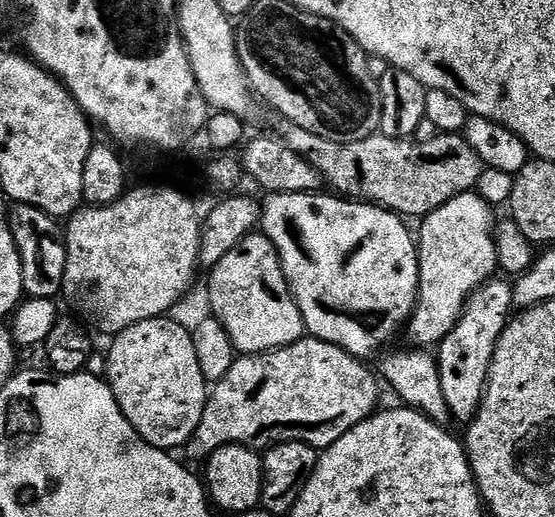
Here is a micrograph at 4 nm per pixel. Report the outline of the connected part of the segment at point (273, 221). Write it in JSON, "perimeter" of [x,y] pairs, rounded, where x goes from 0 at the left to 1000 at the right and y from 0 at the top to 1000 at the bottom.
{"perimeter":[[[488,371],[477,383],[479,389],[470,389],[468,395],[468,441],[472,433],[470,447],[490,466],[494,472],[494,482],[501,485],[501,503],[508,509],[508,528],[515,532],[515,551],[523,557],[523,569],[530,573],[532,586],[537,588],[537,596],[544,603],[544,611],[566,611],[566,580],[587,580],[587,588],[602,588],[602,596],[631,596],[631,603],[667,603],[667,596],[674,596],[674,603],[695,603],[695,611],[703,611],[703,619],[723,621],[728,627],[733,625],[746,609],[748,590],[753,588],[753,555],[755,544],[746,540],[746,501],[755,495],[755,474],[750,472],[739,480],[739,472],[748,466],[748,458],[742,456],[737,464],[732,464],[733,453],[741,449],[741,443],[735,439],[733,427],[726,424],[723,416],[717,416],[710,408],[697,408],[690,400],[670,398],[663,410],[663,433],[656,433],[656,402],[649,395],[636,395],[636,385],[618,383],[609,375],[596,375],[598,379],[580,379],[582,375],[568,375],[562,371]]]}

